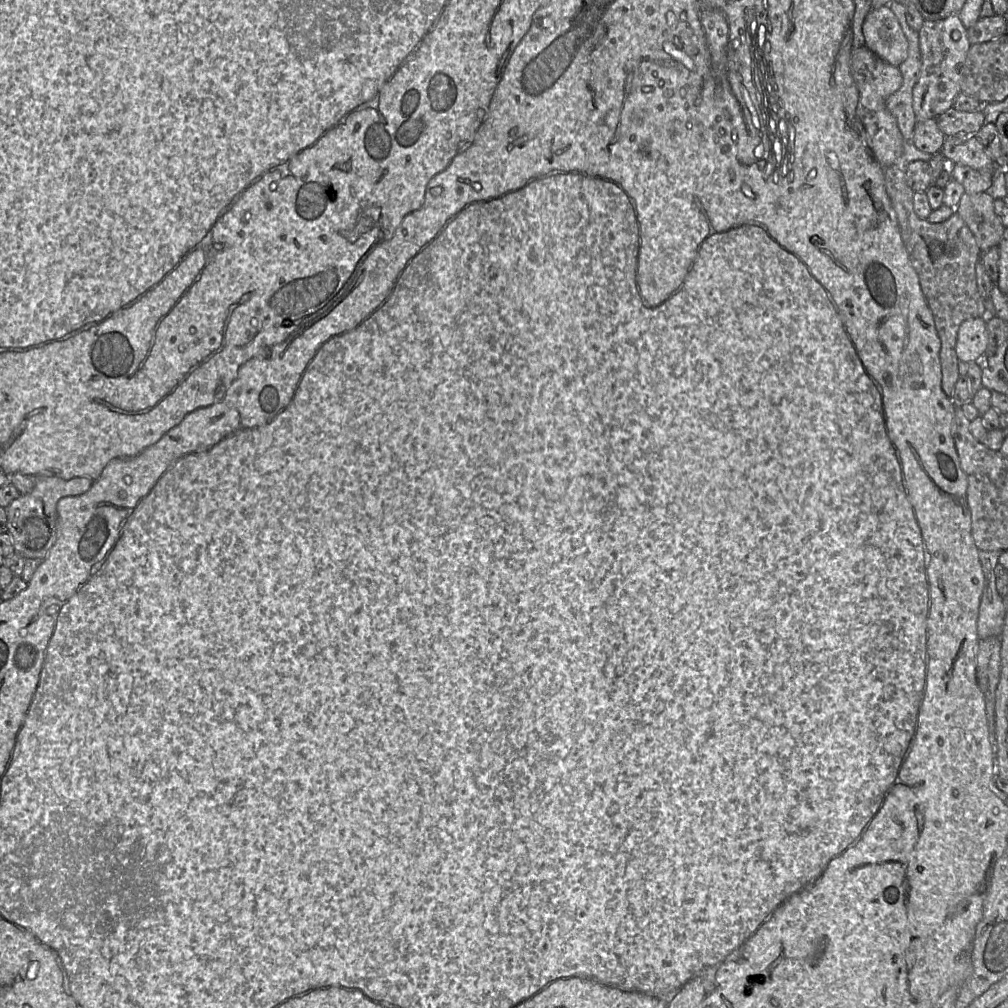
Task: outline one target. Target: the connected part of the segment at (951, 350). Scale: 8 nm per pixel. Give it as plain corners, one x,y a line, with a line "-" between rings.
885,167
884,185
896,213
903,243
933,314
941,342
939,354
942,371
941,387
951,400
955,384
960,378
959,359
955,351
958,329
965,320
987,318
985,300
978,292
976,281
976,264
982,252
974,234
956,212
940,223
932,223
917,216
913,207
915,191
907,184
904,167

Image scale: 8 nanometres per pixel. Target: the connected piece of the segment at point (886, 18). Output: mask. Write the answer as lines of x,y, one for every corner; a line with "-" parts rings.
889,5
872,8
862,32
864,45
889,64
898,67
908,57
907,38

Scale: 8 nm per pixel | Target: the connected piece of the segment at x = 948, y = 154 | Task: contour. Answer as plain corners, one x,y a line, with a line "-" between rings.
974,135
946,136
941,153
953,164
962,164
981,172
994,173
998,168

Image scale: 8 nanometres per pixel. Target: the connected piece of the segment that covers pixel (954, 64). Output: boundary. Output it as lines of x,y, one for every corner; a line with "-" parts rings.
953,14
944,20
925,20
918,35
921,69
913,87
913,109
917,121
923,121
937,118
953,107
955,97
961,92
961,70
971,43
967,29
958,14

